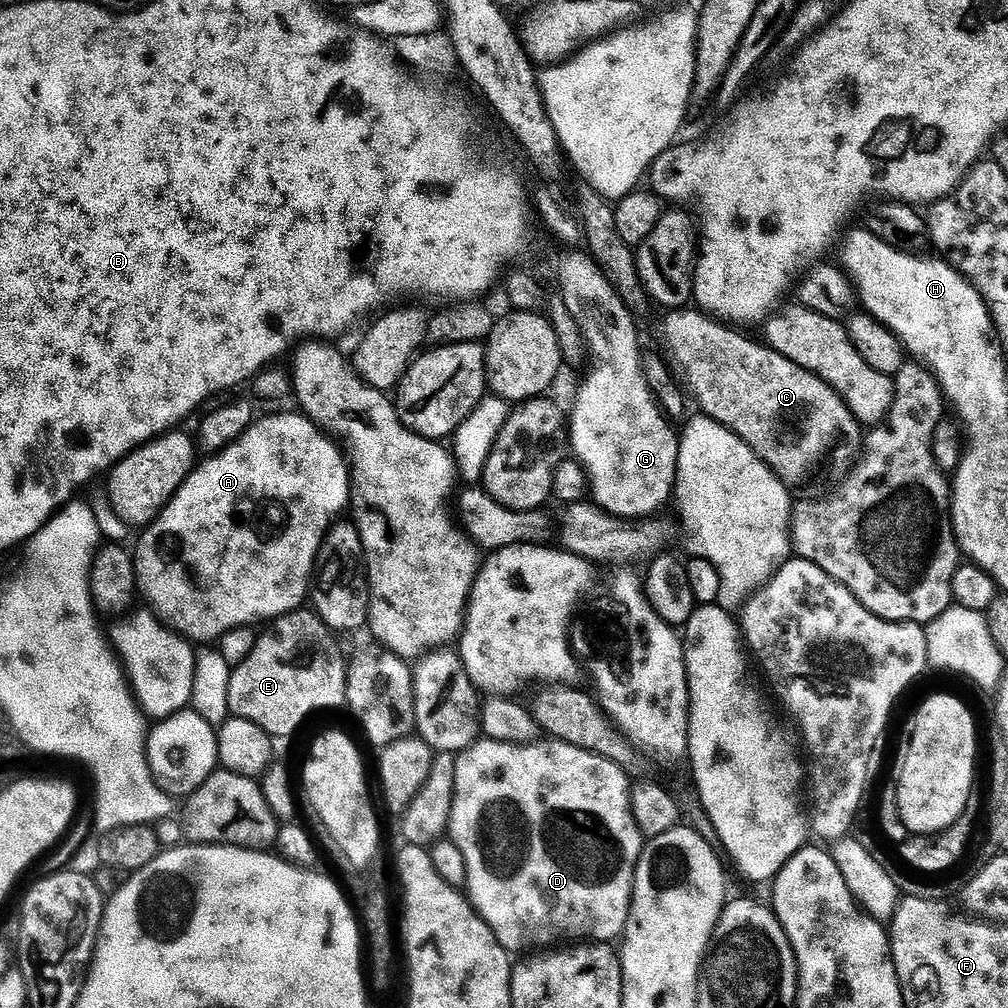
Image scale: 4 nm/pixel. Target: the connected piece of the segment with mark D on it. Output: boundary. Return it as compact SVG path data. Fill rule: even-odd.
M542 738L537 744L532 742L509 742L507 740L477 739L475 744L456 756L456 789L452 803L450 838L462 850L466 858L468 883L466 895L476 912L488 923L498 942L509 954L527 953L529 950L548 950L559 940L564 942L612 942L623 937L628 921L628 911L632 905L632 883L636 881L636 867L644 852L645 837L640 835L634 822L630 806L630 779L616 765L615 759L587 752L578 746L570 746L561 740Z

